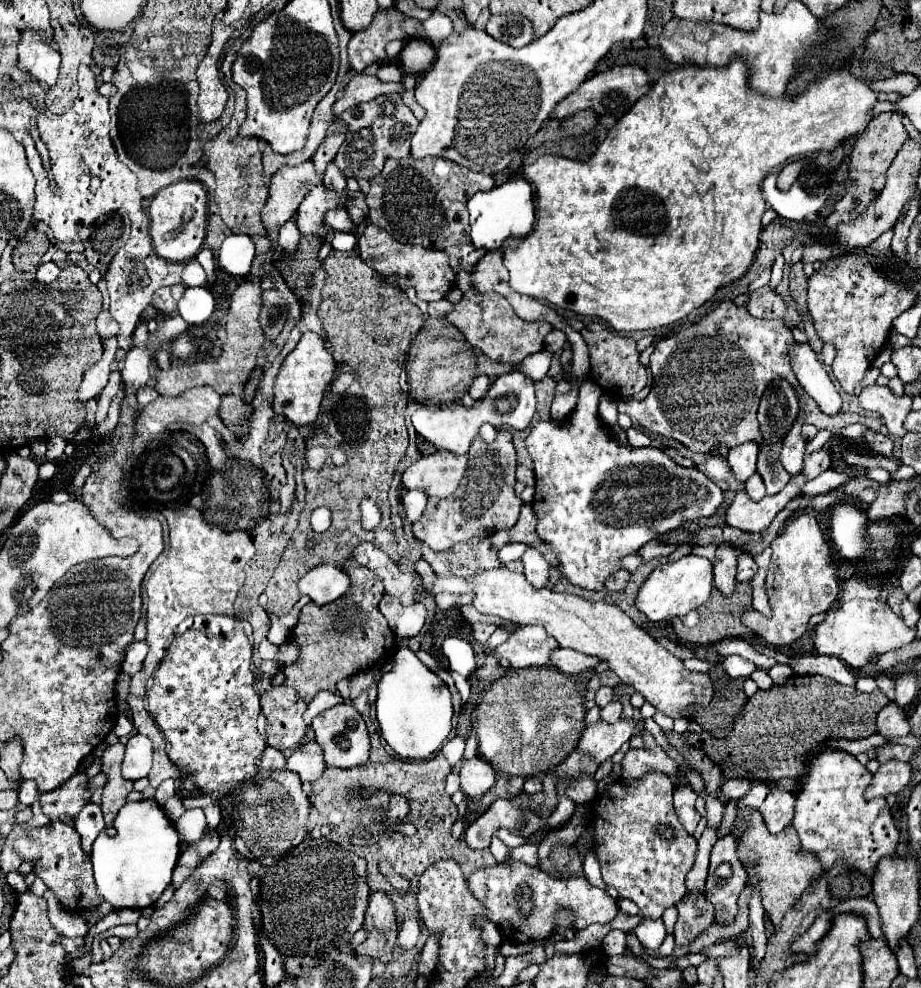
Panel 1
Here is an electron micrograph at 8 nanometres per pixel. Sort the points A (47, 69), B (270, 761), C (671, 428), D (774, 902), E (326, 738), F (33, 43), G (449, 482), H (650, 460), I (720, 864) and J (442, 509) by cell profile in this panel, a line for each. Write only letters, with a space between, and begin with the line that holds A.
A F
B
C
D
E
G
H
I
J

